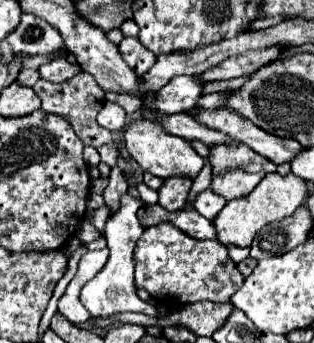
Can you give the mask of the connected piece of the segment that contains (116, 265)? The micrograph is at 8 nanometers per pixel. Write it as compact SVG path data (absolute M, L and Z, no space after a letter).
M125 192L121 196L121 206L117 212L113 212L107 222L105 222L105 230L103 230L103 236L107 240L107 248L109 248L109 260L107 264L97 272L97 276L93 280L89 280L83 290L81 290L81 302L83 306L91 312L91 316L95 318L107 318L107 316L113 316L117 312L141 312L141 314L147 314L151 318L157 318L159 312L155 306L149 306L147 302L143 302L137 292L135 292L135 280L133 280L133 266L135 266L135 260L133 260L133 250L135 250L135 244L139 240L139 236L143 234L143 226L137 218L137 210L143 206L143 202L135 196L131 196L129 192Z

